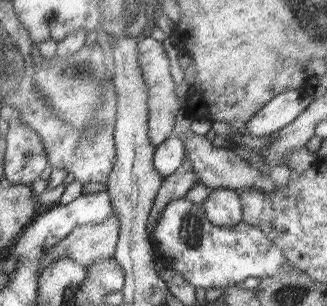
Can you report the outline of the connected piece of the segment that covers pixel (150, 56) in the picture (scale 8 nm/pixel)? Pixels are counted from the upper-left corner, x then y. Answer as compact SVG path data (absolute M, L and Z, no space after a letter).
M139 35L136 38L138 43L138 64L144 79L145 85L148 87L148 136L152 146L156 149L164 144L164 141L174 135L177 114L183 109L178 95L176 95L176 83L171 75L172 65L171 56L168 49L162 47L162 42L153 39L151 36Z

